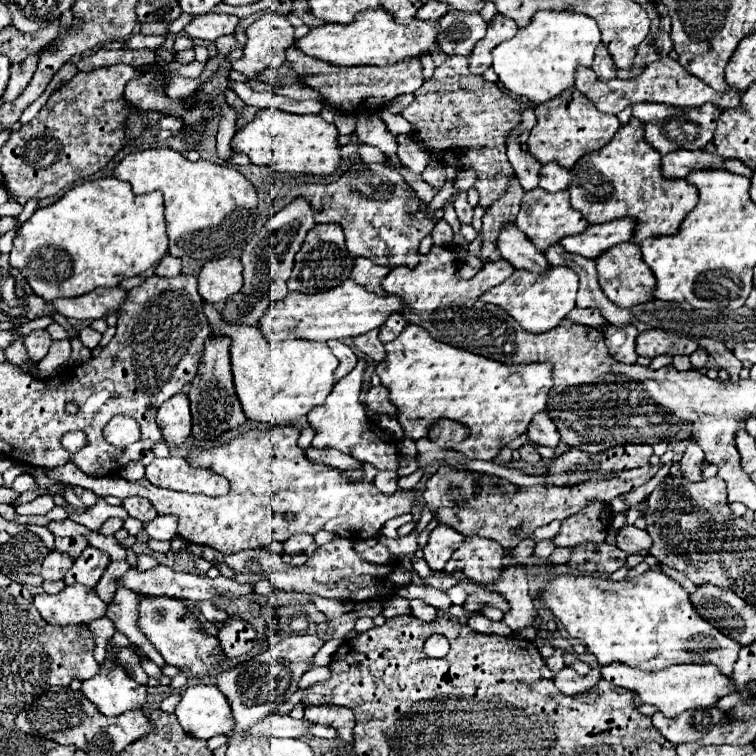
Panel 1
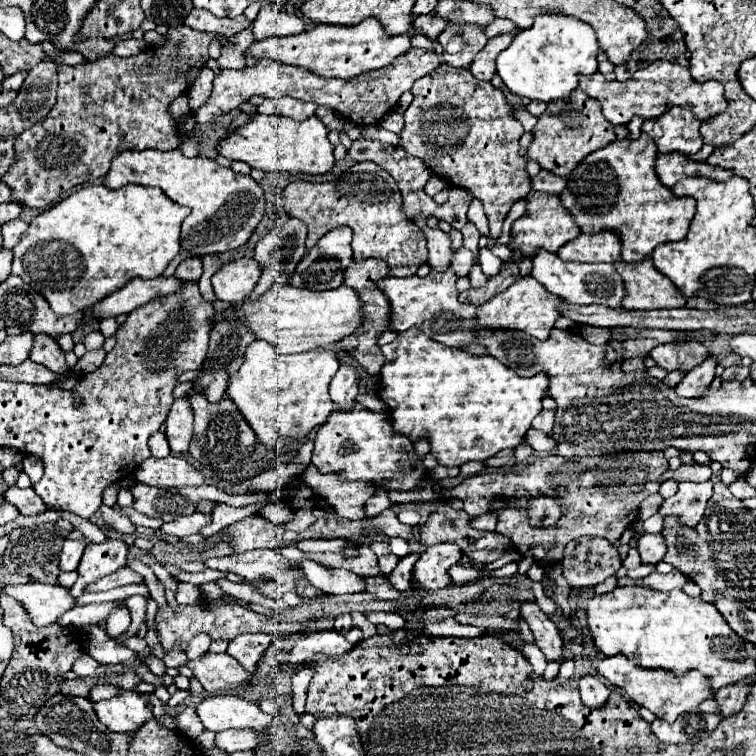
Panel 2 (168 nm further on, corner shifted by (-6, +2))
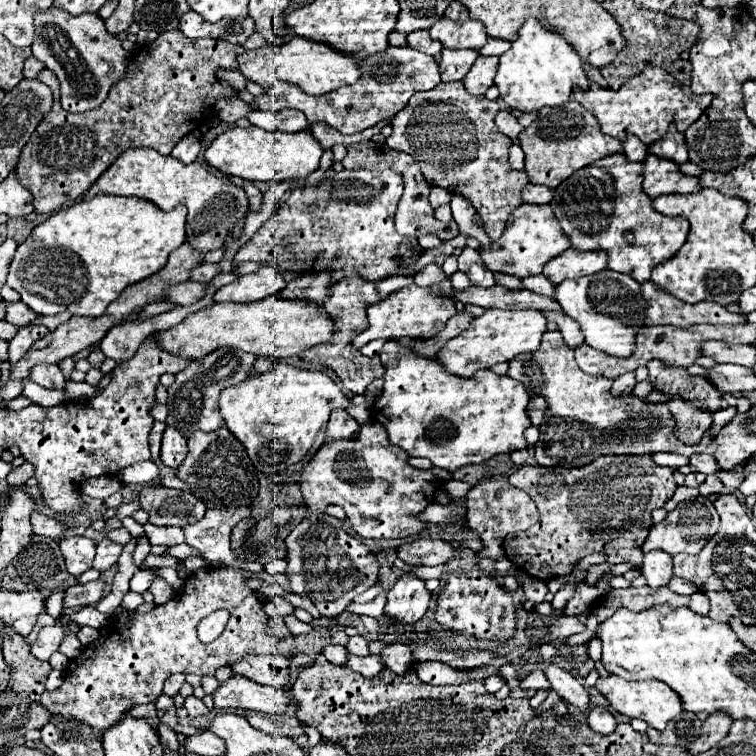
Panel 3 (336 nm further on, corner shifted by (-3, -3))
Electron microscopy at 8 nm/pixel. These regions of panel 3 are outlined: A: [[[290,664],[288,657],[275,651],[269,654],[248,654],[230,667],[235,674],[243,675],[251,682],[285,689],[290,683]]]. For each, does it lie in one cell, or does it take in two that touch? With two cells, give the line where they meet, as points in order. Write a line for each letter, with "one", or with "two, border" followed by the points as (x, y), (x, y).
A: one

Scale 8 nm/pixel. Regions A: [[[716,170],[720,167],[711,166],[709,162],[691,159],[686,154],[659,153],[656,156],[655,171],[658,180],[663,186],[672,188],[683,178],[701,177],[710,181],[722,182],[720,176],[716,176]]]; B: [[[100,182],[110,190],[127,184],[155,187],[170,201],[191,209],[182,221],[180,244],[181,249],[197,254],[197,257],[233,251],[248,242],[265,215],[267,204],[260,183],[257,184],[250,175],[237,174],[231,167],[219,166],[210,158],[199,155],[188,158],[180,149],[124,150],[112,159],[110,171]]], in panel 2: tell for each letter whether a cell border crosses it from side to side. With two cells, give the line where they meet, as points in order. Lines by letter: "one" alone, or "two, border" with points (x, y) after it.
A: one
B: one

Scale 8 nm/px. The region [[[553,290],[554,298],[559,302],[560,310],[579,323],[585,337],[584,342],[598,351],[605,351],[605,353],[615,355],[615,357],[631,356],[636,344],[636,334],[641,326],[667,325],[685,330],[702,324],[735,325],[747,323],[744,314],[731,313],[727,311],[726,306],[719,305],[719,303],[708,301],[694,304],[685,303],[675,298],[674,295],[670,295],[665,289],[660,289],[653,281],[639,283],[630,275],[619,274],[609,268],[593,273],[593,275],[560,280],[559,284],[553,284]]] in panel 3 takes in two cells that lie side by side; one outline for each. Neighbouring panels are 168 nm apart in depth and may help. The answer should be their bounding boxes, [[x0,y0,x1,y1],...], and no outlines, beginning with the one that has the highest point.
[[553,268,647,357],[640,281,747,329]]

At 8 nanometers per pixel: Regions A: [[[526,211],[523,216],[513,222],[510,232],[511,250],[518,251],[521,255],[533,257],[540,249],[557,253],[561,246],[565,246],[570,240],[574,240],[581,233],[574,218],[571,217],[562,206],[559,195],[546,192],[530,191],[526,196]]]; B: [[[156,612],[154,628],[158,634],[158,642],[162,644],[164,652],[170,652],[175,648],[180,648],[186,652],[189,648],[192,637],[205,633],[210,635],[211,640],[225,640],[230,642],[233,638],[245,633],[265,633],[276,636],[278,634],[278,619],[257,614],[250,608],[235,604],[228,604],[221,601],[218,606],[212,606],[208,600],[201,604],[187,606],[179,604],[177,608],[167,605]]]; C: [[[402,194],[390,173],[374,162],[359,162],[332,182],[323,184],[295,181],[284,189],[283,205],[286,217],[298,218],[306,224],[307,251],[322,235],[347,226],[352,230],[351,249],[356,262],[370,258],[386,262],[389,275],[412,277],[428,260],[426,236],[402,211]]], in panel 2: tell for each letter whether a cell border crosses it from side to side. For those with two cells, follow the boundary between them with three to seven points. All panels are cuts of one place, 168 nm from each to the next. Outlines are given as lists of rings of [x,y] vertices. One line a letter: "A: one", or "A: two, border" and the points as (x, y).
A: one
B: one
C: one

